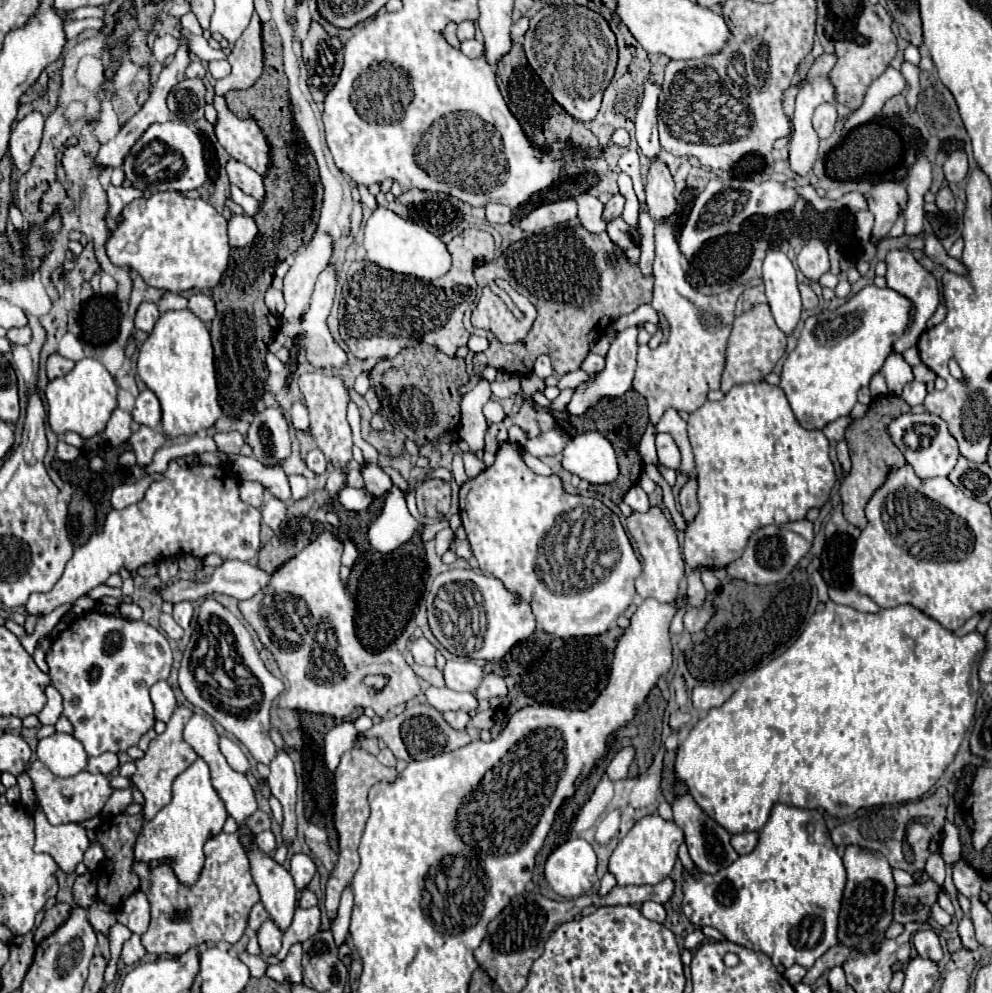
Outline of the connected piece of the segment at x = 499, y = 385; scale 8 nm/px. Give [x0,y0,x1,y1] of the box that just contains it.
[490,376,522,396]

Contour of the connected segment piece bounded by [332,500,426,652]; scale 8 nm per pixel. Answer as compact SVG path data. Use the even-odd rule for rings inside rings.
M334 500L332 510L340 518L340 536L350 538L358 546L358 562L352 568L350 582L356 582L354 588L354 602L356 602L356 636L360 644L370 650L378 652L388 648L406 628L408 618L414 614L422 592L424 592L424 576L426 576L426 552L420 540L420 534L414 534L412 540L398 546L394 552L382 554L368 544L368 526L374 520L378 506L374 504L370 510L364 512L350 512Z

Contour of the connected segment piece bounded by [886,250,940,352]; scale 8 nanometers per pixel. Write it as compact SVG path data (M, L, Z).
M890 250L886 254L886 266L888 266L888 272L886 272L886 282L888 282L888 288L900 292L902 296L910 298L912 304L914 304L914 310L916 310L916 316L914 316L914 322L912 322L912 328L894 344L894 352L904 352L912 346L916 346L918 342L918 336L926 330L926 322L928 318L936 312L938 304L940 304L940 292L938 292L938 282L934 278L932 272L928 272L924 266L920 266L920 262L912 256L910 250Z

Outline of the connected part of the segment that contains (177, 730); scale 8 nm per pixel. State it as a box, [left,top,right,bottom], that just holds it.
[130,706,198,820]

